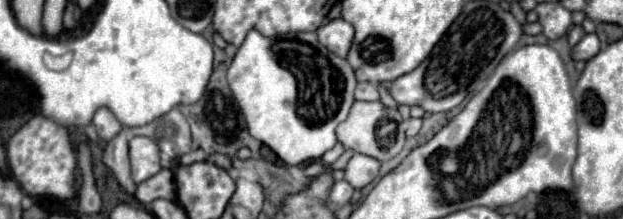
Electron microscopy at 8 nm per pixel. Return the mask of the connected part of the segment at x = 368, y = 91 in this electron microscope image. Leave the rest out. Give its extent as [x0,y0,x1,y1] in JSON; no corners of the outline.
[355,83,379,101]

